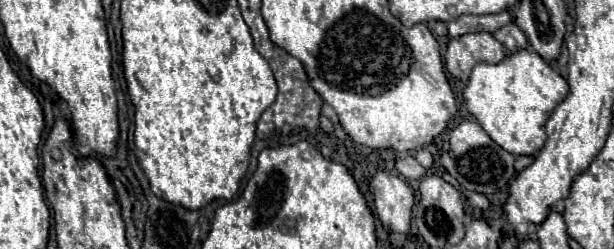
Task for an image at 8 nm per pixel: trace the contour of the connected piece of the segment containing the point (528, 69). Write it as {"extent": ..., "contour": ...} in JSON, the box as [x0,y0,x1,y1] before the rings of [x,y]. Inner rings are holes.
{"extent":[464,49,568,155],"contour":[[[518,49],[516,53],[508,53],[500,63],[476,63],[470,81],[464,89],[464,101],[468,111],[478,119],[482,129],[506,151],[514,155],[534,155],[538,149],[544,147],[546,133],[544,125],[556,105],[568,95],[568,83],[566,79],[552,69],[548,61],[544,61],[536,51],[532,49]]]}

